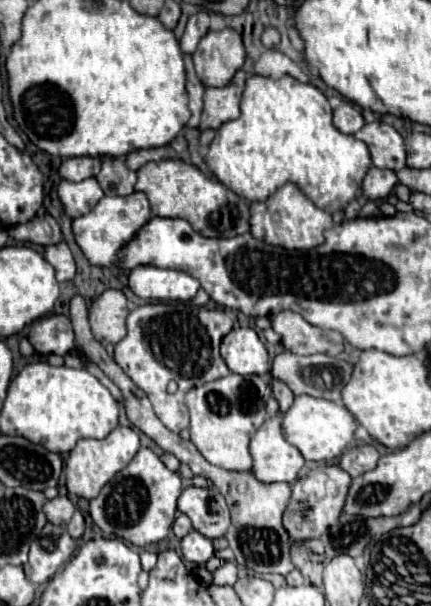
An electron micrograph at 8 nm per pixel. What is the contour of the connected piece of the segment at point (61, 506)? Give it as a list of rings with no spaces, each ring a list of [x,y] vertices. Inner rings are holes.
[[[56,496],[44,504],[44,512],[52,524],[66,526],[74,514],[74,504],[66,496]]]

